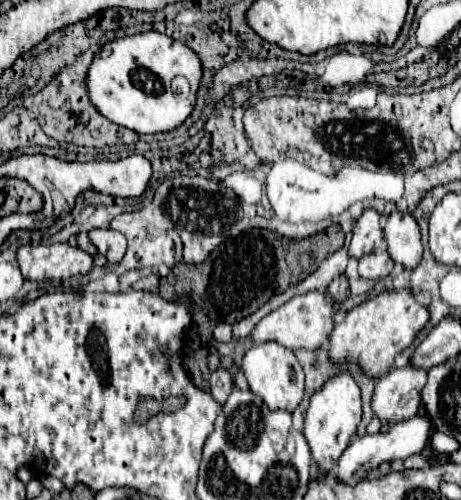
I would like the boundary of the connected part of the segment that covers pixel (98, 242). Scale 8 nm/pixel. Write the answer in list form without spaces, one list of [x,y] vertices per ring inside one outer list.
[[[104,228],[104,230],[92,230],[88,232],[90,242],[98,248],[100,254],[104,254],[108,258],[110,266],[116,266],[124,254],[126,254],[126,238],[112,230],[112,228]]]

